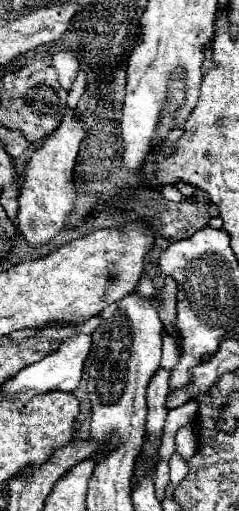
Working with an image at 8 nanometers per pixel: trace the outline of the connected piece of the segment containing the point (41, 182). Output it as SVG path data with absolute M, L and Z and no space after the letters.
M76 111L64 117L60 125L50 133L44 141L42 147L38 147L30 161L26 163L26 173L24 181L20 187L20 197L18 197L18 219L20 219L20 229L24 231L26 241L32 247L40 247L54 239L62 229L66 217L72 213L74 207L74 185L72 185L72 169L76 163L76 155L80 149L80 141L84 139L84 121Z

